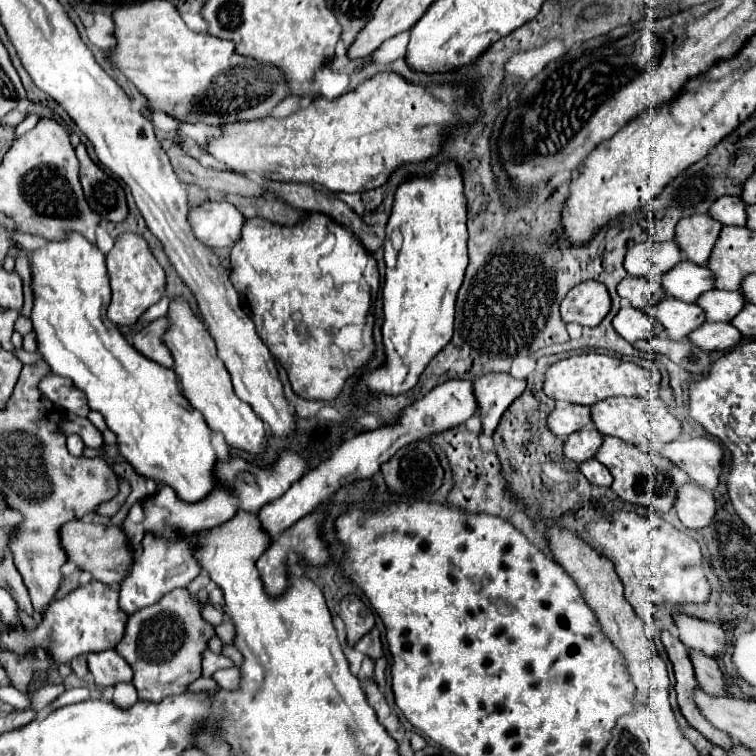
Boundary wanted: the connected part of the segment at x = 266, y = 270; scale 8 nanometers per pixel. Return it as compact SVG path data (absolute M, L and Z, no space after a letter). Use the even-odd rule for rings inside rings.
M311 213L309 219L301 221L301 225L295 227L273 225L257 217L247 219L241 239L231 249L231 281L239 295L245 299L249 317L253 319L261 341L287 371L293 391L303 399L335 399L347 377L351 377L359 365L365 365L373 353L371 307L379 291L379 271L375 263L375 275L369 267L369 275L365 279L367 265L371 265L371 255L353 235L353 231L337 229L337 223L321 213ZM349 323L367 323L367 335L363 333L365 349L343 355L343 351L335 345L335 335Z

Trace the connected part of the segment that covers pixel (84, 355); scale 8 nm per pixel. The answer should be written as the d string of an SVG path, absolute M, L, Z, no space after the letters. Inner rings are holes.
M69 233L65 241L49 241L43 249L33 251L31 261L31 289L35 295L31 321L37 333L39 353L51 365L51 371L55 375L69 377L81 391L85 391L89 407L103 413L107 427L117 435L121 455L135 467L137 473L171 485L187 503L195 503L211 493L215 485L213 465L217 461L209 439L211 429L207 427L201 413L189 405L175 371L149 361L143 353L137 353L137 349L133 349L119 327L107 319L111 287L105 269L105 255L83 235Z

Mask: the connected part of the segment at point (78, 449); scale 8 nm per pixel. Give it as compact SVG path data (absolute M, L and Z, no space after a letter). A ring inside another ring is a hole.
M69 435L66 439L66 444L71 454L75 456L82 456L85 445L79 435Z

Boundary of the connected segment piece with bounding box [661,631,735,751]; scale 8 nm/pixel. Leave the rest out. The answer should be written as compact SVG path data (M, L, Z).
M661 631L661 641L663 641L667 655L675 669L675 679L677 679L675 691L677 691L677 703L681 707L681 713L685 715L689 725L695 727L707 741L711 741L713 745L717 745L725 751L731 751L735 747L733 739L725 731L713 727L709 723L709 719L705 715L701 715L701 709L695 703L695 691L697 691L699 683L697 683L689 653L685 651L685 645L669 631Z

